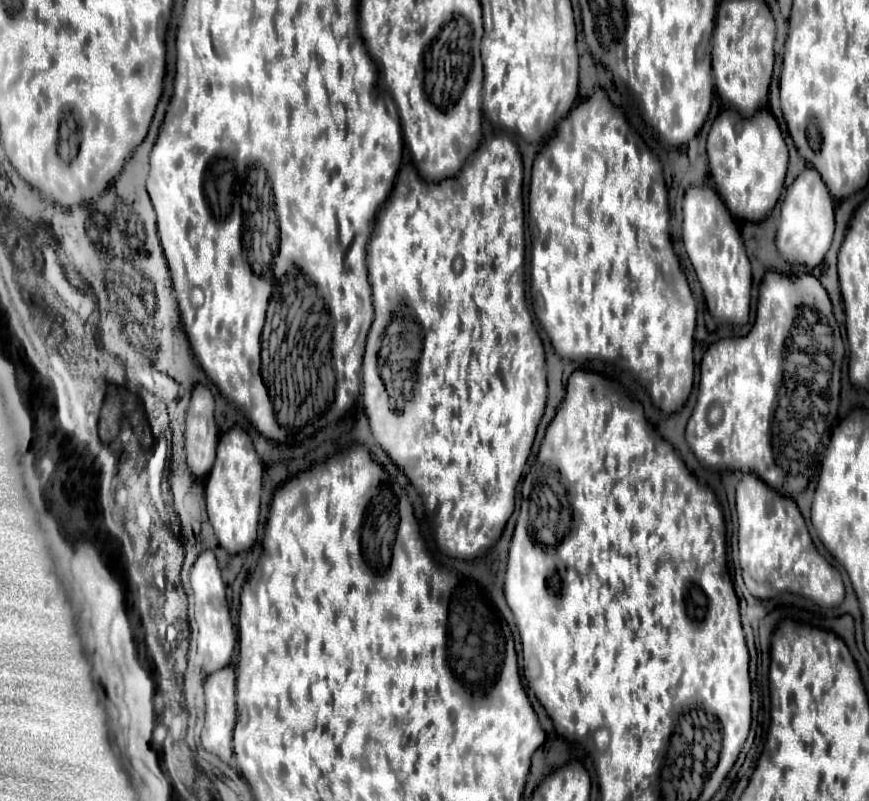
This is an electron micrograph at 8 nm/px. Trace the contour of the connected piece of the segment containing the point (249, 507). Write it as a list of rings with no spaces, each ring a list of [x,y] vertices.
[[[239,427],[229,429],[219,439],[217,461],[207,477],[207,487],[205,487],[209,521],[213,525],[215,537],[219,539],[219,545],[225,551],[229,551],[229,555],[249,551],[257,541],[261,485],[263,485],[263,465],[253,449],[249,435]]]

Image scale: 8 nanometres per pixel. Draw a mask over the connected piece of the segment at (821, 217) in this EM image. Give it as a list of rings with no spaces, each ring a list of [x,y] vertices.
[[[807,167],[795,183],[787,189],[787,195],[781,205],[781,217],[775,233],[775,245],[779,255],[791,265],[807,265],[817,267],[823,263],[827,249],[831,247],[833,231],[835,231],[835,203],[831,201],[829,189],[823,185],[823,179],[815,169]]]

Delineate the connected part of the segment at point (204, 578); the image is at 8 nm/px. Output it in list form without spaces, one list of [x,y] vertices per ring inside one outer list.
[[[203,551],[191,569],[191,587],[195,595],[195,621],[199,627],[197,651],[203,659],[203,669],[207,673],[215,673],[229,665],[233,649],[235,649],[235,629],[229,617],[229,603],[225,595],[225,585],[221,579],[221,571],[213,551]]]

